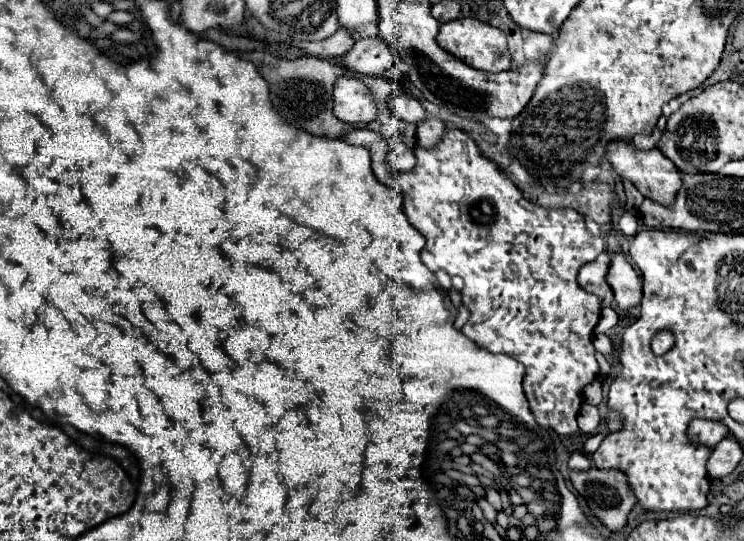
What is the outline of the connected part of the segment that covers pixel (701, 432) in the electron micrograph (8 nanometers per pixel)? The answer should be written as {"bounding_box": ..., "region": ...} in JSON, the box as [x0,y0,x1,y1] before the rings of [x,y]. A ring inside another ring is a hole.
{"bounding_box":[687,420,727,448],"region":[[[693,420],[687,428],[687,436],[691,442],[703,444],[707,448],[713,448],[717,442],[721,442],[727,436],[727,428],[721,422],[711,420]]]}

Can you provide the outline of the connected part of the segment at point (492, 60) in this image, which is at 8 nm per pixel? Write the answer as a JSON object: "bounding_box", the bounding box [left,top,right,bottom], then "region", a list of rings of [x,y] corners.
{"bounding_box":[437,18,511,74],"region":[[[457,18],[453,22],[441,24],[441,30],[437,34],[437,42],[449,54],[457,56],[461,62],[465,62],[471,68],[477,68],[481,72],[495,74],[495,72],[503,72],[503,70],[511,68],[511,58],[509,58],[505,34],[499,28],[485,24],[477,18]]]}

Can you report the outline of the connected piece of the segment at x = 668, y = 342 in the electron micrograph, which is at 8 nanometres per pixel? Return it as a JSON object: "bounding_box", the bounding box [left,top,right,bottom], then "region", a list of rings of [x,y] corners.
{"bounding_box":[651,332,675,356],"region":[[[660,332],[653,338],[651,349],[655,355],[660,356],[669,351],[674,343],[675,339],[672,334],[669,334],[669,332]]]}

